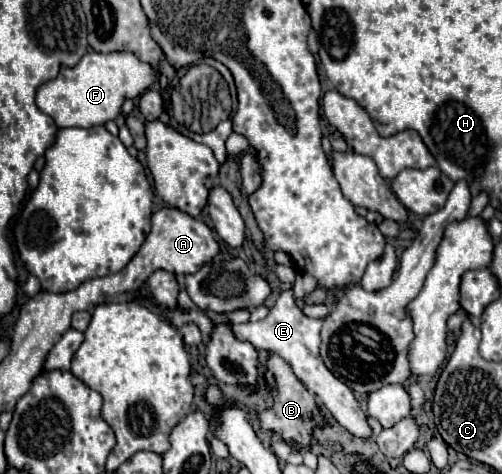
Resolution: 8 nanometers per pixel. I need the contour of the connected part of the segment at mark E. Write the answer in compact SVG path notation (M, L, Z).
M284 290L280 294L280 298L276 300L274 308L270 310L270 314L260 320L260 322L246 322L246 324L232 324L234 328L234 334L236 338L240 340L248 340L252 342L254 348L260 348L260 350L268 350L268 352L276 352L280 354L294 370L294 374L306 384L306 388L310 392L314 392L322 402L324 406L330 410L330 414L338 420L340 426L344 426L354 438L374 438L372 434L372 428L370 424L366 422L366 416L364 412L360 410L356 398L354 398L354 392L342 384L322 362L320 358L321 337L320 332L322 329L322 320L314 320L314 318L308 318L302 314L302 310L296 306L296 300L294 300L294 292L292 290Z

